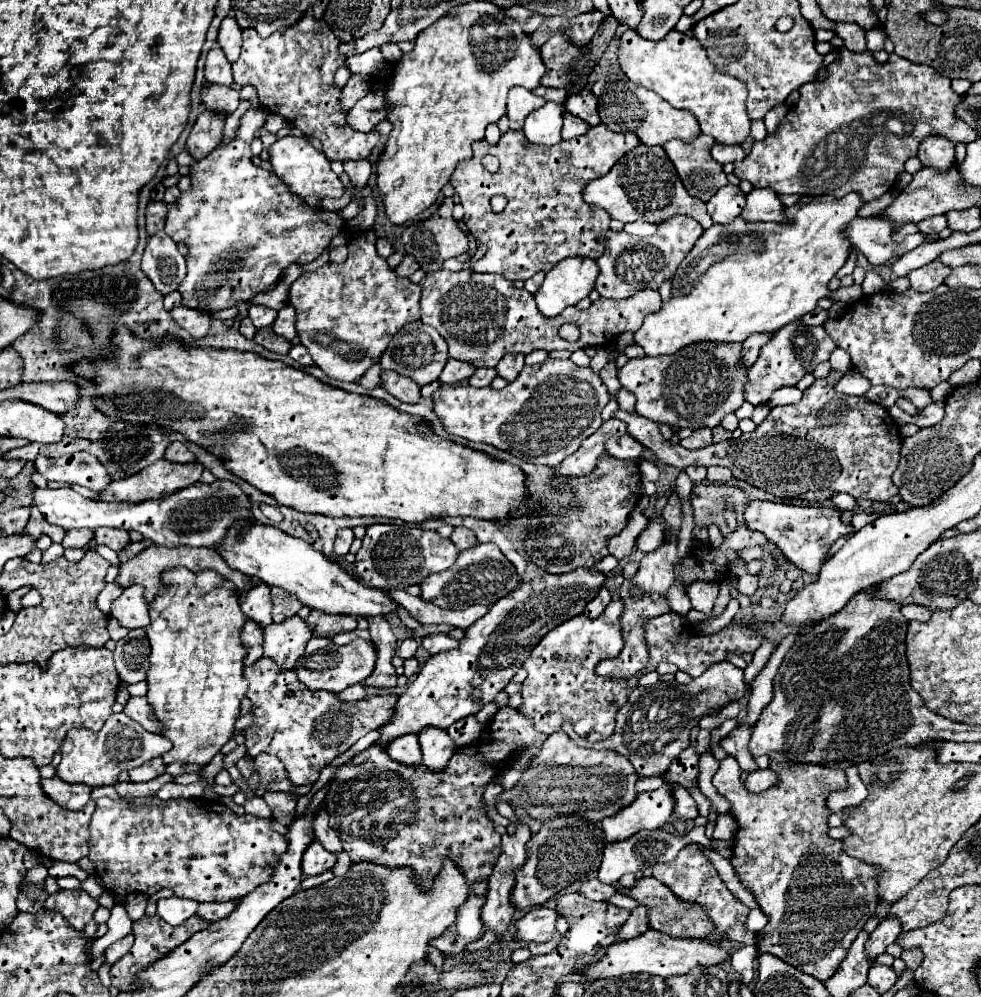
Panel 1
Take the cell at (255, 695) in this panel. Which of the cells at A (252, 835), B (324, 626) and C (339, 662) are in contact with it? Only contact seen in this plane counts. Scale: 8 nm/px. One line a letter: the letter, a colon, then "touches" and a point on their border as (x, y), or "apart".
A: apart
B: apart
C: touches (310, 688)

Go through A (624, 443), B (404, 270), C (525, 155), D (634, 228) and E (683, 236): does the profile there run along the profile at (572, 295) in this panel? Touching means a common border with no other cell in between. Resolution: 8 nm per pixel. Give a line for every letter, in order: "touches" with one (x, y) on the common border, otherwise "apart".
A: apart
B: apart
C: touches (572, 256)
D: apart
E: touches (597, 274)

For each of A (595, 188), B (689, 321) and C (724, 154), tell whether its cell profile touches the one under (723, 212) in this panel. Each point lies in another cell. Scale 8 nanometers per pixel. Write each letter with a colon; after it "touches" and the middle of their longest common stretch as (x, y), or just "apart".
A: touches (708, 213)
B: touches (728, 222)
C: apart

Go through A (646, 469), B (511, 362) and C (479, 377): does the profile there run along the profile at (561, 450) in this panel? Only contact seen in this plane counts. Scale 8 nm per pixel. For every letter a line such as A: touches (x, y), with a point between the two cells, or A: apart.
A: apart
B: touches (517, 375)
C: touches (479, 387)

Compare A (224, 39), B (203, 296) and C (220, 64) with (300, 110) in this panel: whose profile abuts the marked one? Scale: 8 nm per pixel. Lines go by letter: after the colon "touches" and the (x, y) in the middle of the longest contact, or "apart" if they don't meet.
A: touches (241, 46)
B: touches (263, 108)
C: touches (232, 72)

